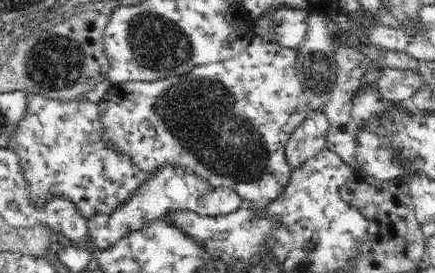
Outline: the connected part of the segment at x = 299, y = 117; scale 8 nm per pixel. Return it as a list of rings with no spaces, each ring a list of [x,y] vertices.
[[[257,34],[252,39],[251,47],[247,53],[237,55],[237,57],[226,60],[225,62],[214,62],[196,66],[190,73],[170,79],[126,83],[113,82],[107,94],[99,101],[100,115],[102,116],[105,128],[109,129],[109,131],[106,132],[106,138],[110,138],[112,142],[116,142],[120,150],[126,150],[126,152],[130,153],[132,160],[134,160],[142,170],[150,172],[151,174],[158,173],[158,171],[164,169],[164,167],[183,169],[186,173],[207,183],[212,189],[218,189],[220,187],[231,189],[240,197],[243,206],[251,211],[257,219],[266,219],[271,222],[272,227],[269,235],[274,237],[274,240],[276,240],[280,246],[286,247],[288,245],[288,239],[290,239],[290,224],[276,220],[266,209],[268,209],[272,203],[278,201],[278,199],[286,193],[286,189],[288,189],[288,183],[290,179],[292,179],[293,167],[292,164],[290,164],[290,160],[288,160],[286,145],[288,145],[292,133],[296,132],[297,128],[300,128],[304,124],[310,110],[303,85],[297,76],[297,69],[295,68],[297,64],[296,56],[297,53],[295,49],[282,47],[272,40],[266,40],[264,35],[260,36]]]

